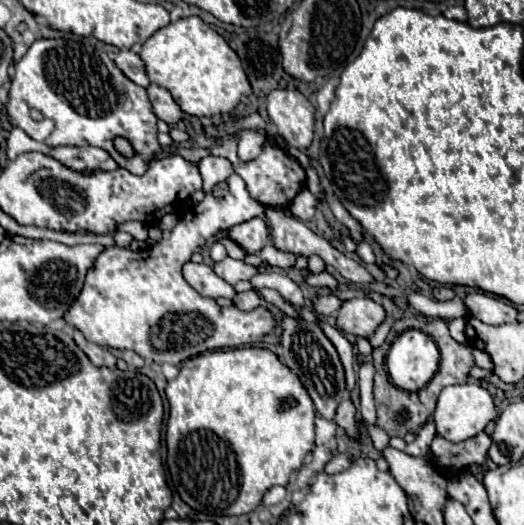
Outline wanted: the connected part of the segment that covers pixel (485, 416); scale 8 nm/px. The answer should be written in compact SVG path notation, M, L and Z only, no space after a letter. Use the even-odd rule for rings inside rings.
M469 382L469 384L457 384L457 386L447 386L439 400L437 400L437 408L435 408L435 424L437 424L437 432L451 440L451 442L463 442L469 440L473 436L477 436L479 432L483 432L483 428L497 418L497 408L493 402L493 396L489 394L487 388L483 388L479 382Z

